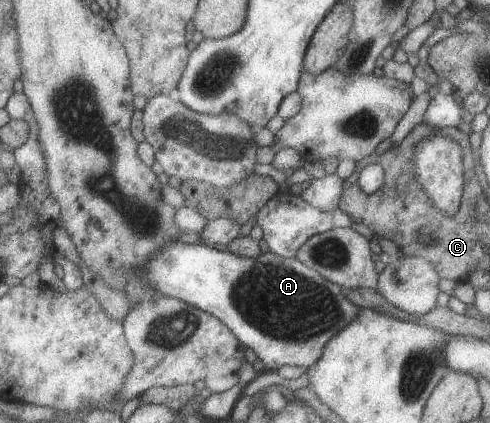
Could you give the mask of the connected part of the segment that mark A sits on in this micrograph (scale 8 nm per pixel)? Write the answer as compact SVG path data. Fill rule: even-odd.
M174 240L164 245L162 249L159 249L152 256L152 259L145 265L145 269L149 272L147 275L149 282L158 292L175 298L180 298L192 305L201 307L204 311L219 317L224 323L227 323L236 332L240 341L243 341L244 345L252 348L258 357L264 361L267 371L280 373L284 366L304 366L310 369L316 361L320 359L322 353L326 351L326 345L330 343L332 337L346 328L347 325L355 319L360 308L346 296L342 287L335 282L330 281L328 278L325 278L314 268L306 265L300 258L287 258L274 251L263 253L257 258L247 258L234 253L232 250L219 251L216 247L209 246L208 244L189 244Z

